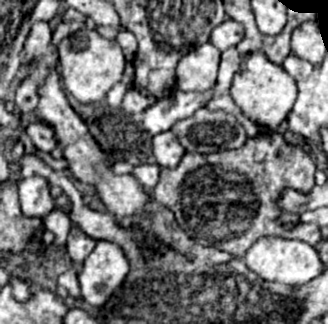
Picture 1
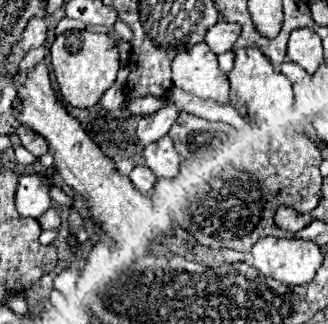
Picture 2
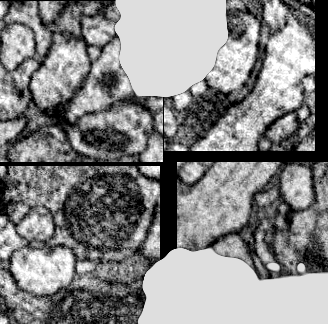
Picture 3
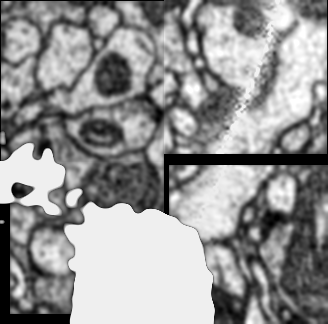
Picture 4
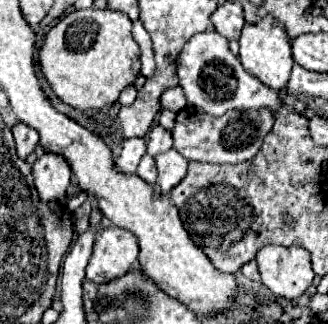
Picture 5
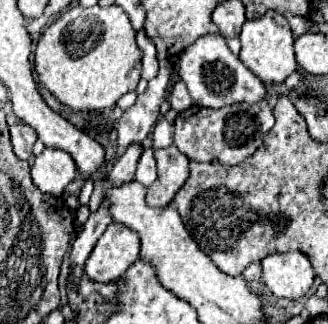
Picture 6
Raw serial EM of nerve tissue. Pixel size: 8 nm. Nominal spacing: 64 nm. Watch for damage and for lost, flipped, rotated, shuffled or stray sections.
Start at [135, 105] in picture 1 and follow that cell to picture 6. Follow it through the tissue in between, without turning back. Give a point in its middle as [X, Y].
[180, 101]

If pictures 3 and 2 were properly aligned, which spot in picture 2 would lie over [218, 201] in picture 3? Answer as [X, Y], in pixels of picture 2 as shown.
[116, 207]

